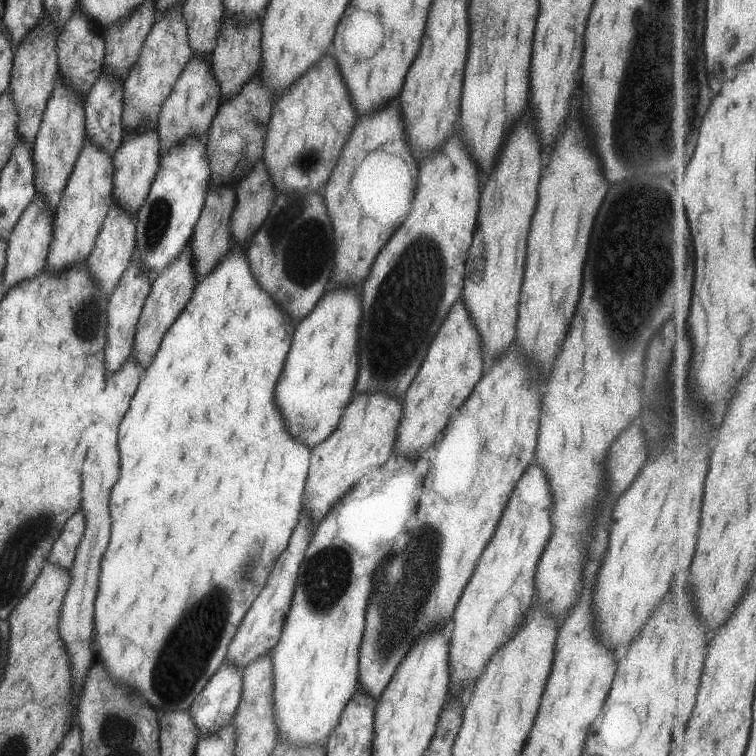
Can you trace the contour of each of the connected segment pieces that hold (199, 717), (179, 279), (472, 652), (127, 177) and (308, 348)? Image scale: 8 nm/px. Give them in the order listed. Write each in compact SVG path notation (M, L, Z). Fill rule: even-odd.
M224 662L187 709L198 728L198 740L216 733L232 720L241 691L241 671Z
M187 244L179 256L175 257L156 277L150 282L150 289L145 297L141 312L136 320L134 341L132 344L132 359L139 367L146 366L151 362L153 355L159 348L165 331L175 322L192 295L193 287L197 280L194 278L192 267L193 258L190 254L190 246Z
M526 468L513 487L495 532L479 555L475 570L453 609L448 648L448 690L451 693L461 695L463 691L466 695L471 690L490 656L514 635L532 606L535 600L533 573L551 532L551 498L541 468ZM505 596L513 596L515 600L503 606Z
M147 129L131 135L123 134L122 141L112 154L112 202L123 211L136 215L136 210L143 204L149 192L152 180L159 168L160 148L155 129Z
M337 288L325 294L293 332L281 376L275 384L275 404L289 436L310 449L333 432L345 405L354 395L359 316L361 306L355 288Z

